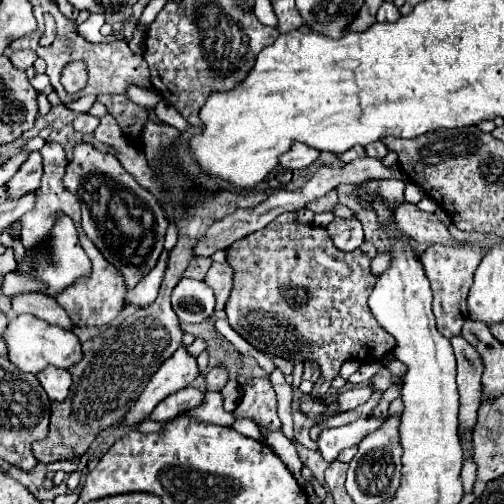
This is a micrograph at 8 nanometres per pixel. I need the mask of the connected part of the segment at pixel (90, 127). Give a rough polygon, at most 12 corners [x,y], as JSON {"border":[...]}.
{"border":[[78,114],[72,126],[76,132],[90,134],[96,130],[98,118]]}

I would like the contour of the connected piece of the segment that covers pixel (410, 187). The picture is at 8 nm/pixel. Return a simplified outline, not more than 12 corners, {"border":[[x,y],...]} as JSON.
{"border":[[406,184],[406,200],[418,204],[424,196],[424,190],[416,184]]}

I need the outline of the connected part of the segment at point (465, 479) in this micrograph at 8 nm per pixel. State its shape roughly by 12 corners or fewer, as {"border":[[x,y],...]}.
{"border":[[472,456],[464,458],[462,484],[472,492],[476,480],[476,464]]}

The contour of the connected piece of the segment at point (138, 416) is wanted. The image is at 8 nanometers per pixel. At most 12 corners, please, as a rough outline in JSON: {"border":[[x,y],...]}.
{"border":[[178,348],[150,378],[122,426],[150,416],[158,402],[198,376],[186,348]]}

